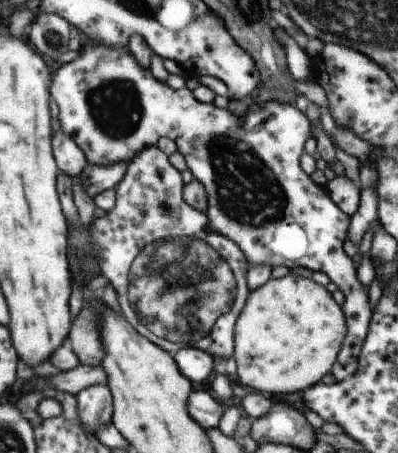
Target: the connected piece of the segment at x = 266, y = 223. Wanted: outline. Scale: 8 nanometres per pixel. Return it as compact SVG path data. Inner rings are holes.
M92 42L89 48L79 50L76 60L56 65L54 71L56 75L52 80L51 92L60 109L58 118L62 132L66 132L80 146L88 164L110 166L126 162L127 166L144 148L156 145L160 138L170 138L176 142L177 150L184 156L194 179L204 186L208 204L205 215L210 222L210 230L232 240L244 252L250 266L266 264L272 268L284 266L289 269L301 266L328 275L346 299L341 308L347 328L330 374L336 382L355 374L373 314L368 300L369 286L364 288L364 284L358 280L357 268L352 258L344 252L350 217L330 200L326 187L316 184L310 174L301 168L306 141L312 137L311 124L305 114L294 104L268 100L263 104L254 102L246 110L244 118L238 118L230 110L199 102L186 86L181 90L173 90L166 84L162 86L162 82L154 78L150 70L136 62L127 46L112 48Z

